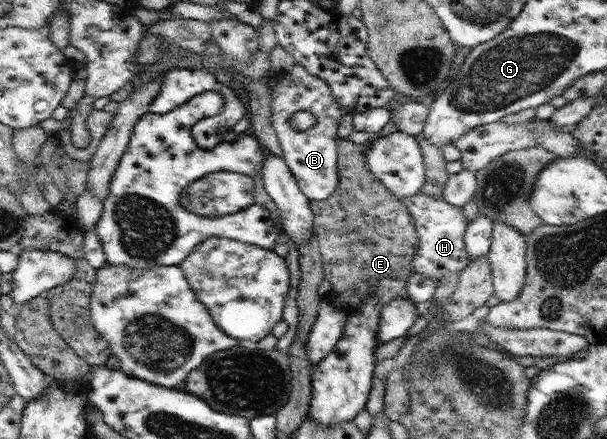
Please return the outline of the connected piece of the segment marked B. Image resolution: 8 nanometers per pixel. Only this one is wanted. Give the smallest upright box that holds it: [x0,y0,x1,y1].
[271,64,348,200]

